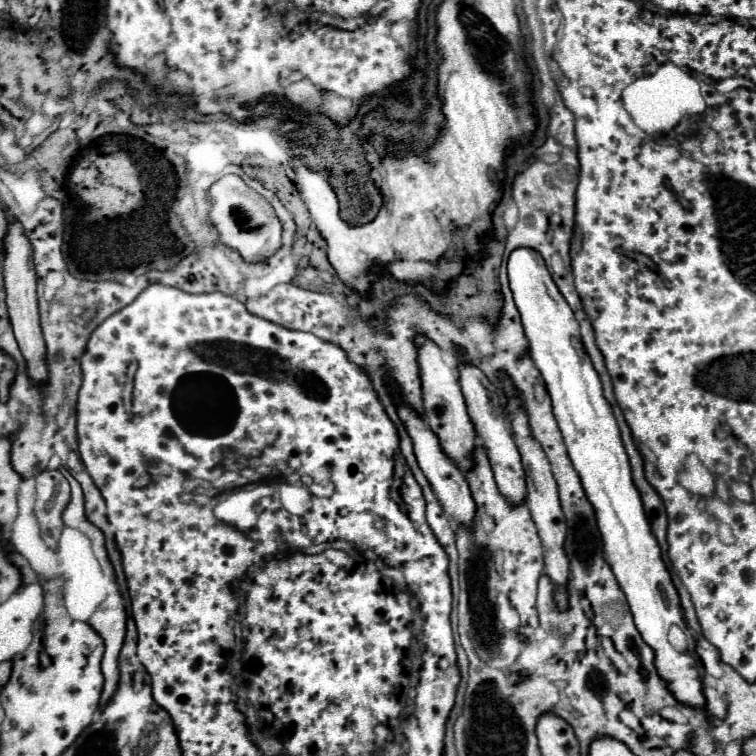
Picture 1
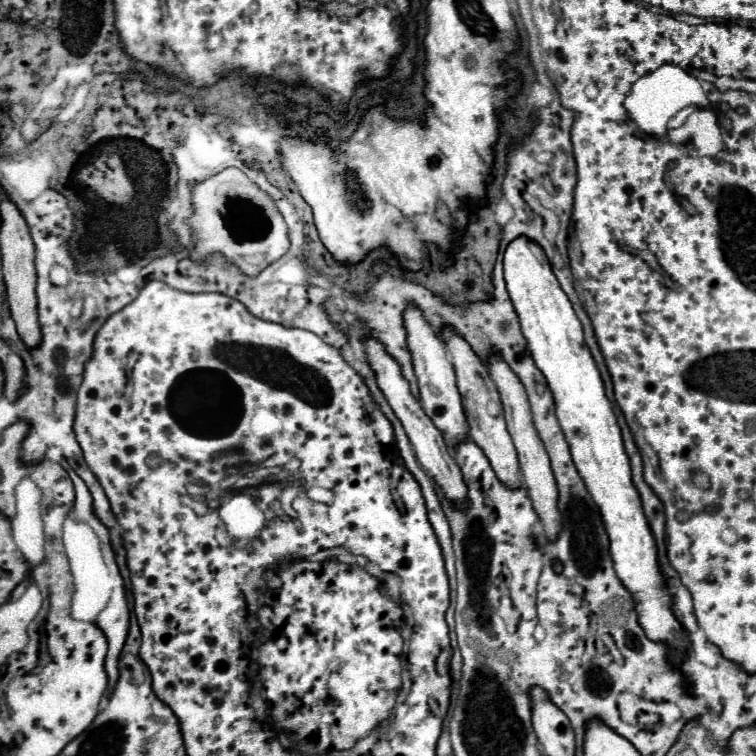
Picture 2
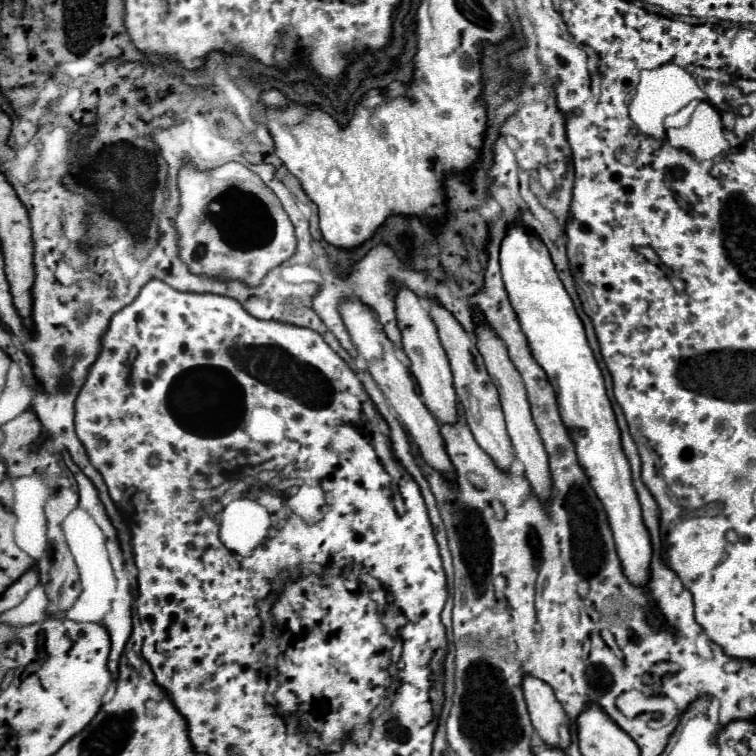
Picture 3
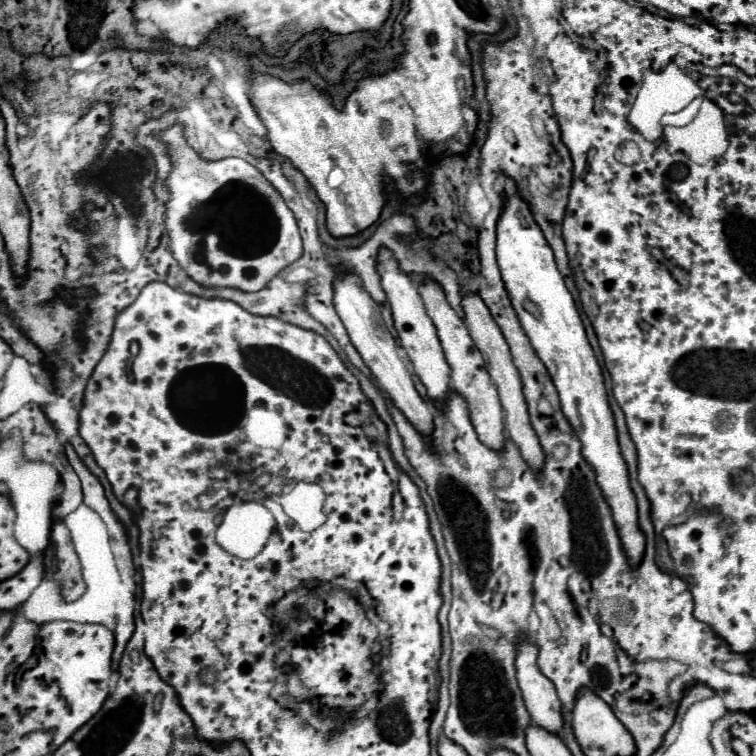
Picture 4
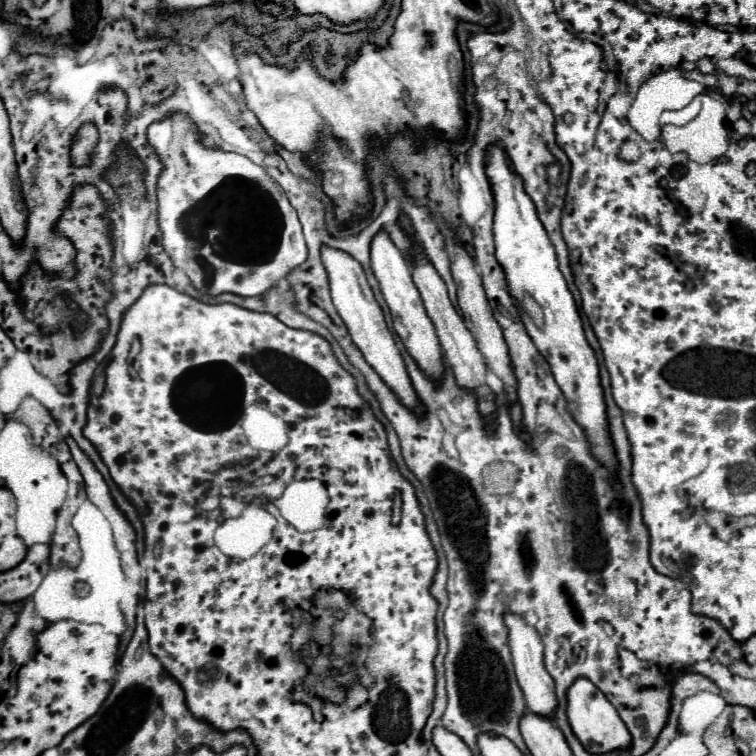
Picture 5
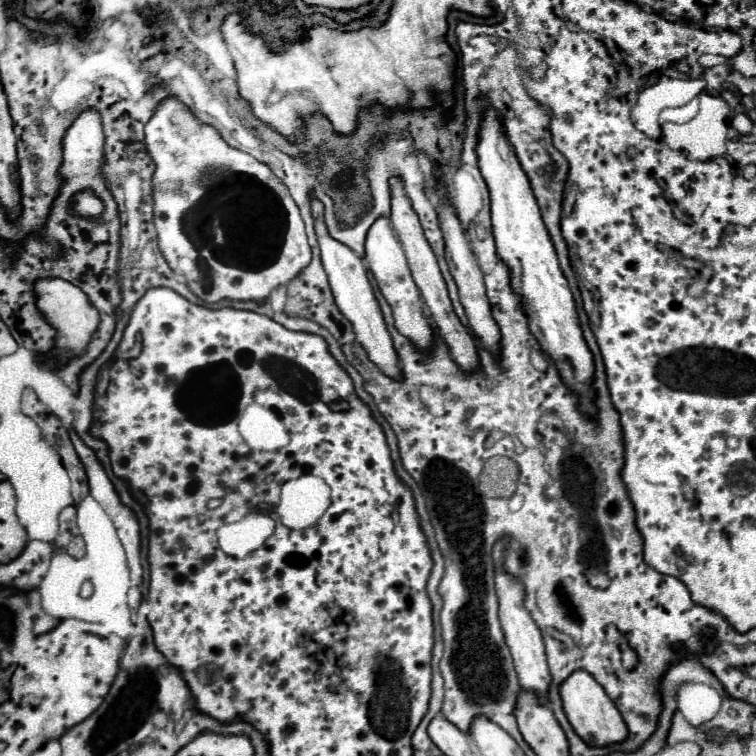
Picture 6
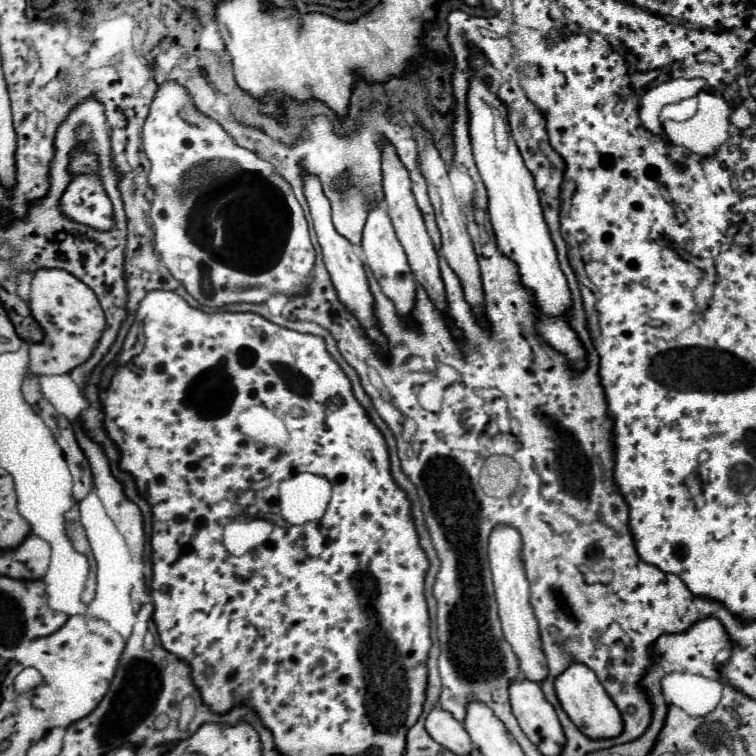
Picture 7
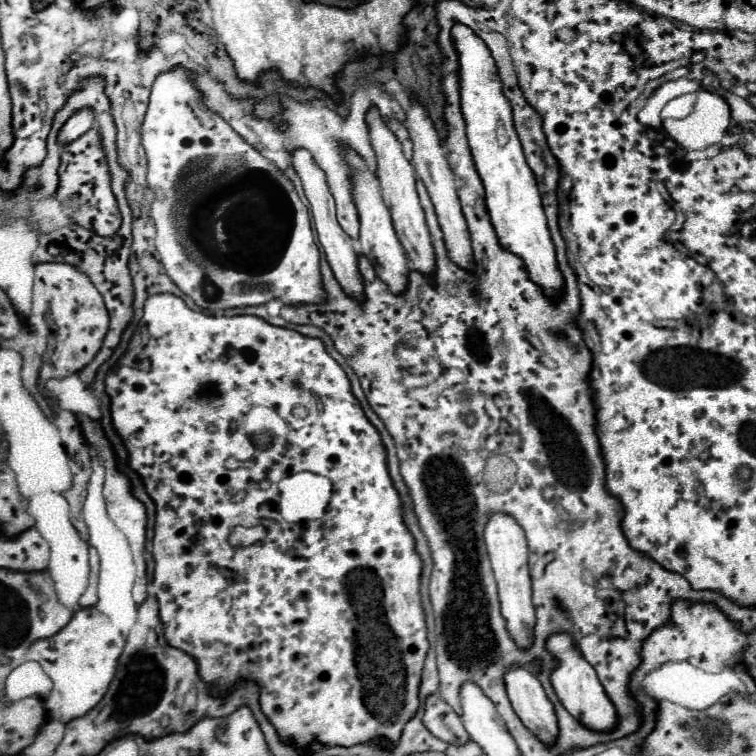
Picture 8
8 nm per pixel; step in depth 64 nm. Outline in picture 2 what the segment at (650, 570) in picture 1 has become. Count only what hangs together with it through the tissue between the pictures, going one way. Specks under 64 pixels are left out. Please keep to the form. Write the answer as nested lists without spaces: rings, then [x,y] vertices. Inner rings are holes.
[[[518,236],[506,246],[504,280],[514,310],[520,318],[520,326],[528,342],[528,350],[536,366],[546,376],[546,382],[556,400],[556,416],[564,430],[566,442],[570,444],[572,460],[580,476],[584,478],[588,492],[592,494],[594,502],[602,512],[604,528],[610,538],[610,554],[614,560],[616,574],[624,582],[624,586],[632,592],[632,598],[636,602],[638,622],[644,628],[646,636],[650,640],[666,642],[674,646],[676,654],[672,654],[672,658],[678,664],[688,642],[684,634],[680,634],[682,626],[670,608],[672,596],[658,568],[654,536],[642,512],[638,490],[632,484],[630,462],[624,452],[622,434],[612,404],[604,394],[604,384],[596,368],[596,362],[584,342],[582,324],[574,314],[574,308],[566,292],[560,288],[542,246],[528,240],[526,236]]]

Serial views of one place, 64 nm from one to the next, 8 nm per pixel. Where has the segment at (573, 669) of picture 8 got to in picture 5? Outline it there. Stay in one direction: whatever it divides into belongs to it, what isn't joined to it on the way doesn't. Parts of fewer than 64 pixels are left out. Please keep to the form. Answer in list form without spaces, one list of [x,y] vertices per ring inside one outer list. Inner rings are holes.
[[[576,678],[572,686],[566,692],[566,714],[570,720],[570,726],[582,746],[592,754],[604,754],[616,748],[628,748],[630,746],[630,732],[622,718],[618,716],[616,708],[608,702],[608,698],[588,680],[588,678]]]

